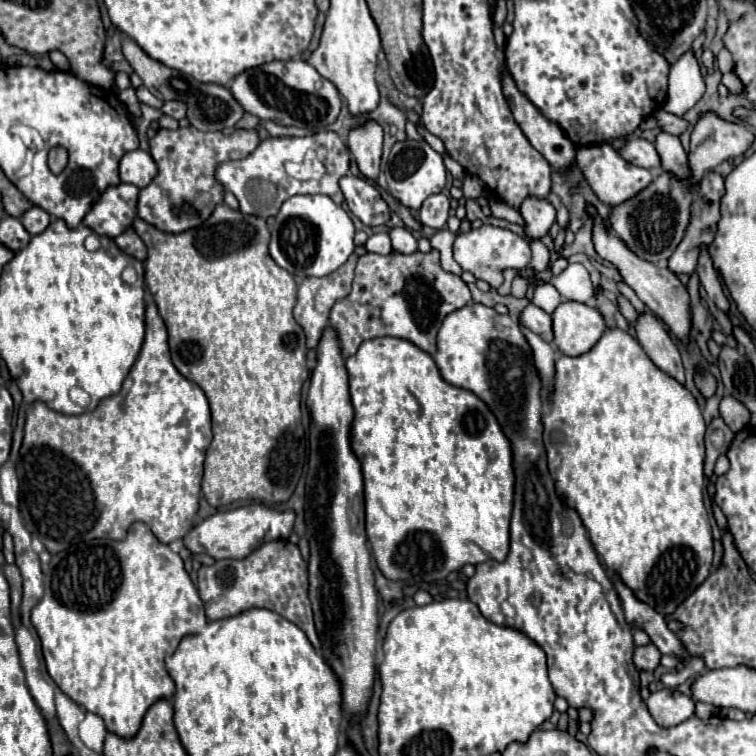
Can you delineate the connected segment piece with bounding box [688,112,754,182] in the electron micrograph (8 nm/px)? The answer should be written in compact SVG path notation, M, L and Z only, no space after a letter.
M706 112L700 116L700 120L696 122L694 130L692 130L692 142L690 142L690 168L692 168L692 182L698 182L702 178L702 174L710 168L716 168L718 164L722 164L724 160L742 156L750 144L754 142L754 134L742 126L742 124L734 124L734 122L726 122L724 118L720 118L714 112Z

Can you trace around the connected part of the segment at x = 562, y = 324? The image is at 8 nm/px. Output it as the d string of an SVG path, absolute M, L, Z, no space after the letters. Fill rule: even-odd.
M562 302L552 314L554 344L566 356L586 354L604 332L604 318L596 308Z

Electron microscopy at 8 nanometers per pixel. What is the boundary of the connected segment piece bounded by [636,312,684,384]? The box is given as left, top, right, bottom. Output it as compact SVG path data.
M650 312L638 316L636 334L638 334L638 342L644 348L644 352L648 354L648 358L662 372L666 372L668 376L672 376L674 380L684 384L684 368L682 368L680 352L678 352L676 344L672 342L670 334L660 326L660 322Z

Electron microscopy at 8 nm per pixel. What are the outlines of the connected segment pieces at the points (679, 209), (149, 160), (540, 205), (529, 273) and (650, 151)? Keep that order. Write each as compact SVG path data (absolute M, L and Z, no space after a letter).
M662 172L638 196L612 208L610 228L626 242L626 246L634 254L652 264L658 264L660 260L668 260L670 254L680 244L680 240L684 238L686 226L690 222L690 202L692 194L688 190L688 184L676 180L668 172Z
M132 150L120 160L120 180L144 188L158 174L154 158L144 150Z
M528 196L522 204L520 204L520 212L526 220L526 236L528 240L534 238L542 238L548 234L550 226L556 220L556 210L554 206L548 202L548 198L538 200L536 196Z
M482 224L480 228L474 228L466 234L456 236L456 240L454 240L454 260L460 264L460 268L472 272L476 278L488 282L492 288L498 288L504 282L504 278L502 278L504 268L512 268L522 278L528 278L530 284L536 284L540 278L536 276L534 270L528 268L530 258L532 258L530 246L524 238L520 238L512 230L498 228L492 224Z
M644 138L628 140L618 152L630 164L636 164L636 166L642 166L642 168L648 168L648 170L660 168L660 156L658 156L654 144L644 140Z

